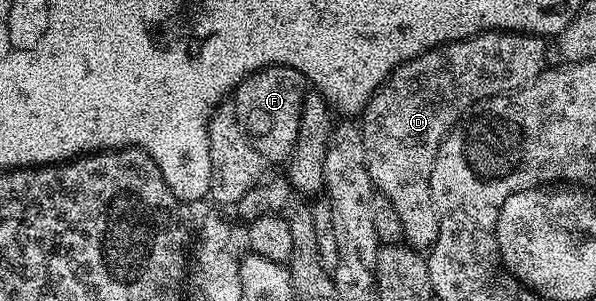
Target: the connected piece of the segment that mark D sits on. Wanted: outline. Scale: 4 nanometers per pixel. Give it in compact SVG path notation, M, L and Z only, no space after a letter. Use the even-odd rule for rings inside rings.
M481 31L467 39L442 43L400 64L366 102L366 108L360 113L360 126L370 180L384 197L388 197L388 201L392 201L396 214L400 216L400 225L404 225L403 240L415 251L425 252L436 241L438 218L432 205L430 178L442 140L450 128L456 126L458 120L481 99L518 91L545 71L548 66L546 43L543 36L525 35L523 31Z

